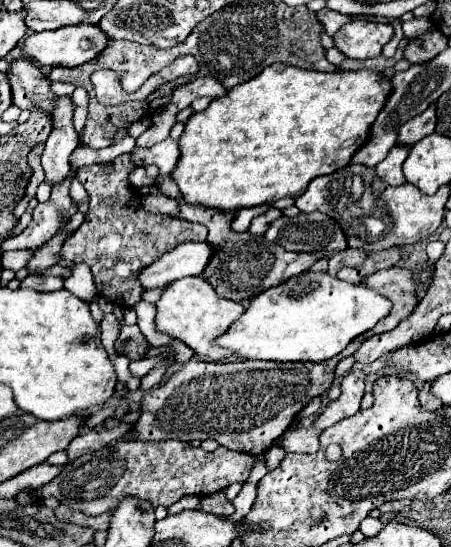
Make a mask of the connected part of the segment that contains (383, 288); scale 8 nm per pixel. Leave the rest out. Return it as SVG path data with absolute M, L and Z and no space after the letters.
M388 267L380 269L368 277L362 279L362 285L378 291L386 299L392 301L390 313L376 325L376 333L394 329L404 317L410 317L414 307L418 305L418 281L412 269L406 267Z

